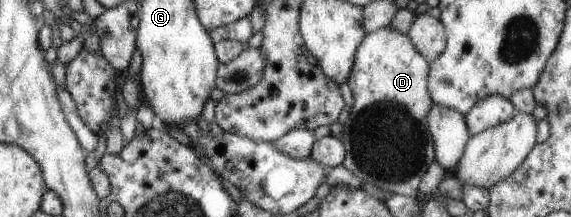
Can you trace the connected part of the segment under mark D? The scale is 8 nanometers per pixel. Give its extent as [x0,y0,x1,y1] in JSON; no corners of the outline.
[340,26,436,199]

